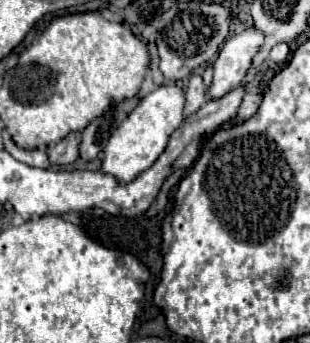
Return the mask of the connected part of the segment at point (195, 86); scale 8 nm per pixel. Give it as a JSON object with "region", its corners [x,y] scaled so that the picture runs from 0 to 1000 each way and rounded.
{"region":[[[616,216],[603,262],[597,262],[597,327],[590,327],[590,338],[603,344],[623,327],[635,327],[655,297],[668,297],[655,227],[648,227],[648,216]]]}

